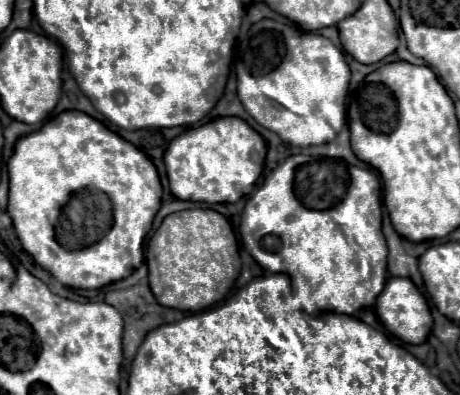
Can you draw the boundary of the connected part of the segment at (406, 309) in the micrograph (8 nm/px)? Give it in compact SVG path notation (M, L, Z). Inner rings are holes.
M392 277L386 283L384 291L376 299L376 315L382 321L382 325L386 327L386 331L404 343L420 345L428 339L428 335L432 331L432 315L430 315L424 295L416 289L416 285L410 279L404 279L404 277Z

